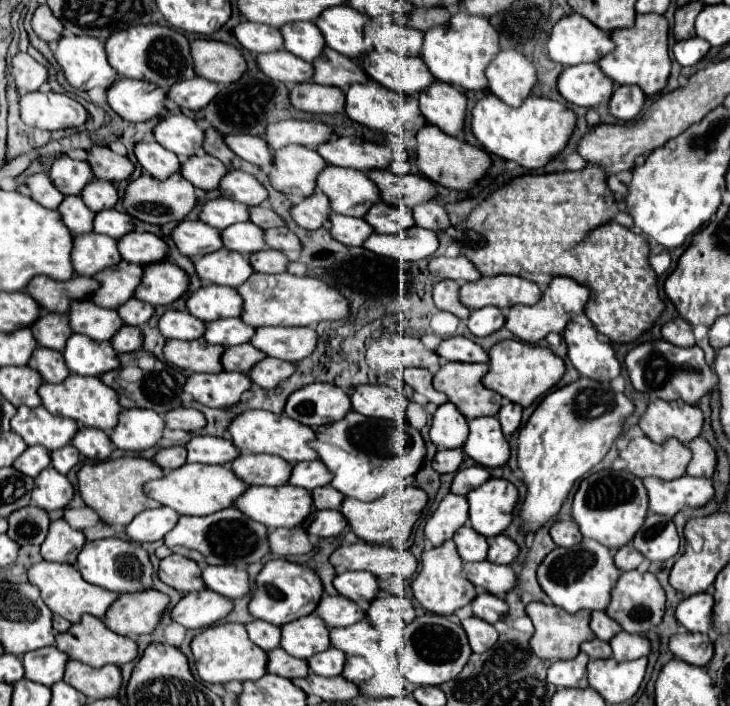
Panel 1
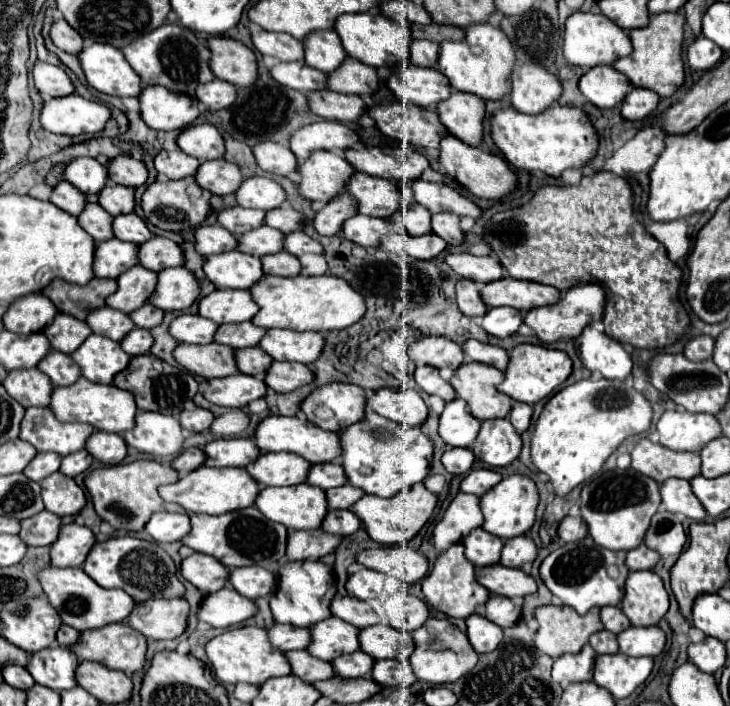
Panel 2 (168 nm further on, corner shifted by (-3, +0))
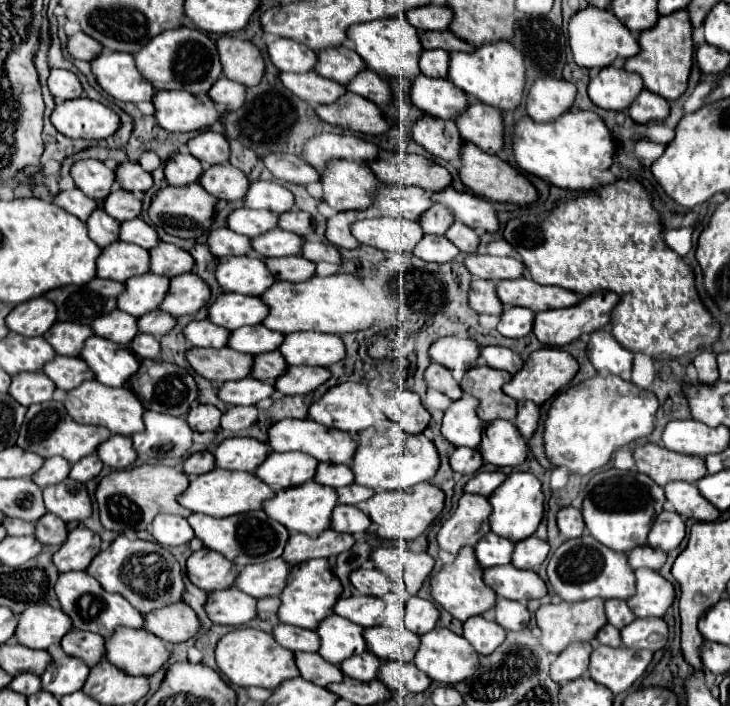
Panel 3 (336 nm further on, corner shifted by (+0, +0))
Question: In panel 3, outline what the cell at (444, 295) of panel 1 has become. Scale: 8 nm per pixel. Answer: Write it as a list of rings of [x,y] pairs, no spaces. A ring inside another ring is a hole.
[[[473,279],[469,287],[469,307],[475,313],[487,315],[501,315],[503,305],[495,293],[495,281],[487,279]]]

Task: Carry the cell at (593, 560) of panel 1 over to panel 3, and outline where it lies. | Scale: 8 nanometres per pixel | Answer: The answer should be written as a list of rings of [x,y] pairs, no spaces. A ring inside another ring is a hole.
[[[583,533],[577,539],[565,541],[549,559],[547,579],[553,591],[563,601],[587,601],[587,599],[629,599],[635,593],[635,575],[629,569],[627,555],[615,553],[593,539],[589,533]]]

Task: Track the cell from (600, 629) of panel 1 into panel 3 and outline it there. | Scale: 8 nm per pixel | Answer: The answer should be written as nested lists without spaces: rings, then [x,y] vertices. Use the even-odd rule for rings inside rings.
[[[623,599],[605,601],[605,615],[607,615],[607,621],[617,629],[623,629],[625,625],[629,625],[635,619],[635,615],[631,613],[631,609],[627,607]]]

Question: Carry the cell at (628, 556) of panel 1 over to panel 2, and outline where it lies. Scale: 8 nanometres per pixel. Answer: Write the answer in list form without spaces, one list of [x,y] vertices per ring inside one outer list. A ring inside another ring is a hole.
[[[640,545],[636,549],[632,549],[626,555],[626,565],[630,571],[640,571],[640,569],[652,569],[656,563],[660,561],[660,555],[652,549],[648,549],[646,545]]]

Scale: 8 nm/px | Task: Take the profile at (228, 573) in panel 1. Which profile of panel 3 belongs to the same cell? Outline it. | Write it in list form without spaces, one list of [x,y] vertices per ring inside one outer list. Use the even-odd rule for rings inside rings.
[[[281,557],[259,565],[247,565],[239,571],[233,587],[241,589],[243,593],[255,599],[273,597],[273,595],[279,595],[281,589],[285,587],[289,569],[291,565],[285,563]]]

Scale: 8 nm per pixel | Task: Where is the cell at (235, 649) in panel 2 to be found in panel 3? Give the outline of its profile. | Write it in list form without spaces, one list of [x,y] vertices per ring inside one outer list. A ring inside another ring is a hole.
[[[235,629],[219,639],[217,649],[217,667],[219,671],[239,687],[265,687],[275,689],[283,679],[293,679],[299,675],[299,669],[295,665],[295,657],[291,651],[279,647],[279,643],[265,631],[259,629]]]

